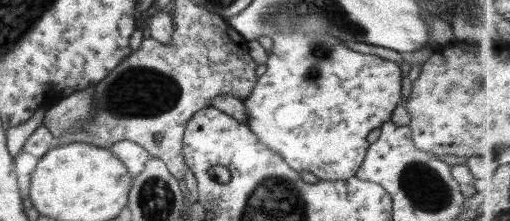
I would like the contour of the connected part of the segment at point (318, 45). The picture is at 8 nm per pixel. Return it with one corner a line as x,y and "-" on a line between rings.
274,32
272,49
268,51
266,69
259,76
246,100
246,124
266,147
282,156
299,174
312,172
324,180
346,180
354,177
368,150
367,136
374,128
388,123
394,108
402,103
404,73
393,62
376,55
365,55
344,46
334,36
308,38
300,32

